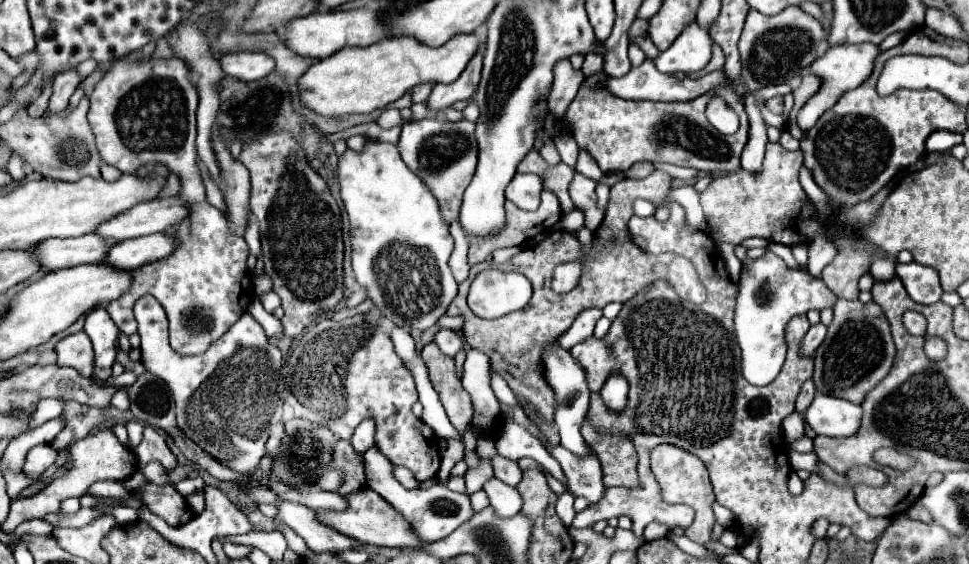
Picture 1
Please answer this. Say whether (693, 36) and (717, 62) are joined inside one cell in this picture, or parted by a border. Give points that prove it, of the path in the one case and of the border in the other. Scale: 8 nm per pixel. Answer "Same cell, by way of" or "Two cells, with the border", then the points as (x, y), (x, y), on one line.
Two cells, with the border (689, 75), (701, 71), (710, 62), (711, 48), (713, 43)

